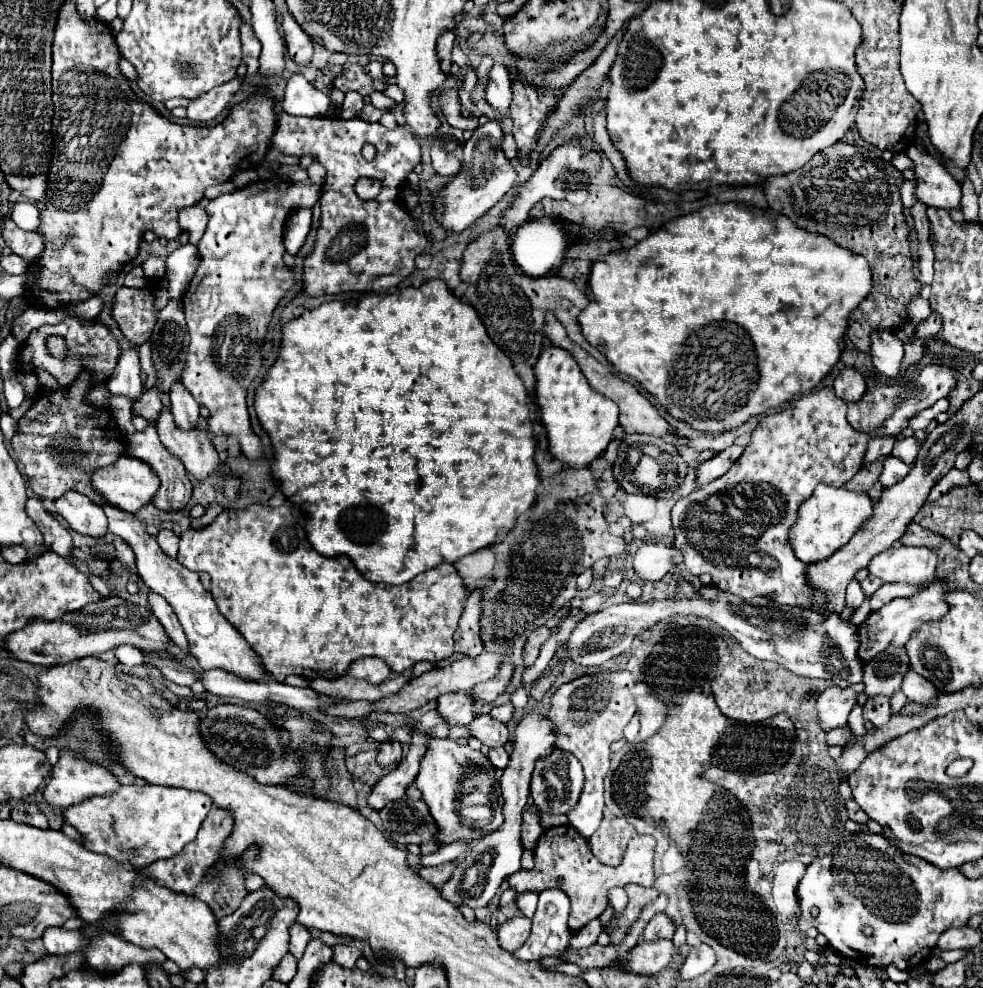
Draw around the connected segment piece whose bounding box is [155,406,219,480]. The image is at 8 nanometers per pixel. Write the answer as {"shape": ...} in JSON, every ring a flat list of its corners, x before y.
{"shape":[[167,406,161,408,155,426,157,426,157,434,161,438,161,444,173,456,179,456,185,470,189,474,193,474,197,480,203,480,209,474,219,470,219,456,213,448,207,432,201,432,197,428,191,432,181,432]]}

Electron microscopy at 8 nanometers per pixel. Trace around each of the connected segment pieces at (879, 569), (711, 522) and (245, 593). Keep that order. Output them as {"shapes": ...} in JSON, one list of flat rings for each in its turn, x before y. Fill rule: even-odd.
{"shapes":[[[893,546,869,562,869,574,883,582,907,582,925,584,935,580,937,556,929,548,915,546]],[[831,386,801,396,789,408,775,412,773,416,765,416,757,424,757,428,751,434,749,446,745,448,741,458,733,464,733,468,719,478,721,482,717,482,717,488,711,494,705,492,703,488,675,502,671,510,675,546,683,552,685,566,691,574,695,576,709,574,711,584,715,588,743,596,747,600,755,596,765,596,779,604,803,606,803,608,817,608,823,604,821,600,823,594,809,586,805,564,795,558,789,546,789,528,797,520,799,506,805,502,805,498,813,494,813,488,817,484,841,488,859,472,863,464,869,434,853,430,845,420,845,412,847,412,845,402,837,400],[757,550,771,556,777,562,777,568,773,572,753,568,751,564,741,564,741,560,745,562,745,558,751,556,753,552,757,556]],[[289,502,279,508,253,504,237,512,225,510,209,526,183,532,179,536,177,562,189,570,207,572,211,576,213,598,219,612,241,632,251,650,261,658,265,672,277,682,283,682,291,674,305,676,307,680,317,676,341,678,347,674,351,662,365,656,387,660,397,674,403,674,421,660,437,664,453,654,453,632,463,612,461,602,469,594,451,564,439,564,401,586,365,580,349,558,327,558,313,550]]]}

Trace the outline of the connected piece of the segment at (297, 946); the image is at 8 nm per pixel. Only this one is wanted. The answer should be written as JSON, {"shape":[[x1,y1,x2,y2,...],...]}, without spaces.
{"shape":[[295,924,293,928,289,928,289,954,293,954,297,960,301,960,303,952,305,952,305,946,307,942,311,940,311,934,307,932,305,926,301,924]]}

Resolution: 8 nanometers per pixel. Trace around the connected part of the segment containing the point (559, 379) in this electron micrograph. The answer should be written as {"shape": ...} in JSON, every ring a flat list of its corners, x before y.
{"shape":[[547,346,541,352,535,364,535,378,535,396,541,410,541,422,547,428,551,456,569,468,589,466,613,440,613,430,619,426,617,404,595,392,573,356,557,346]]}

